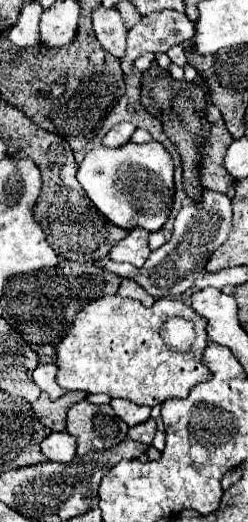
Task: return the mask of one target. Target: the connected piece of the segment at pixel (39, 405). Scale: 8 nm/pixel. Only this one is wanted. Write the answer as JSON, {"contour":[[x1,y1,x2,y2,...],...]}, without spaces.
{"contour":[[66,391,60,399,50,401,46,393,38,397,38,401,32,403,32,409,42,425,46,425,50,431,64,431,66,429,66,411,82,401,86,397,84,391]]}

